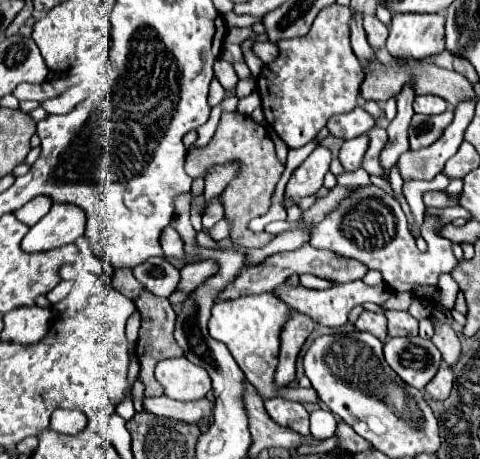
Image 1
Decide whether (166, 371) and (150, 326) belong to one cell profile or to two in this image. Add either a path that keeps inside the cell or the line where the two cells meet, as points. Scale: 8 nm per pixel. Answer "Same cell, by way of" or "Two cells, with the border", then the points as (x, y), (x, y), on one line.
Two cells, with the border (164, 394), (165, 389), (155, 378), (154, 371), (156, 365), (160, 361), (169, 358), (181, 357), (183, 355)

